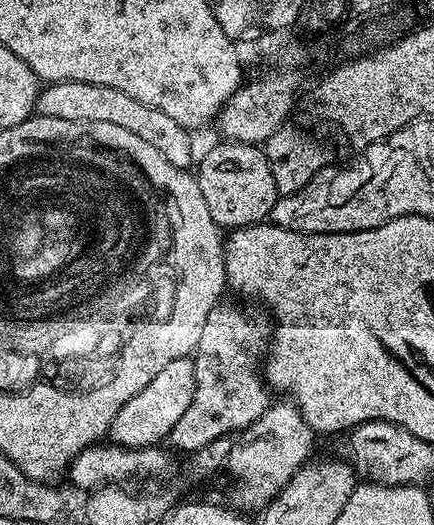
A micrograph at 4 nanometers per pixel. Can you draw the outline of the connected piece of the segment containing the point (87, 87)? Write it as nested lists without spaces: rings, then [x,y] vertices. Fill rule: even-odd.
[[[55,81],[46,84],[38,92],[36,116],[58,117],[61,121],[76,123],[79,121],[106,121],[107,123],[119,123],[127,127],[127,131],[135,131],[151,147],[156,147],[162,155],[175,167],[189,169],[194,164],[193,141],[190,130],[185,129],[175,119],[163,115],[155,107],[147,107],[147,103],[139,103],[139,99],[131,99],[131,95],[119,91],[115,87],[103,87],[95,83],[79,83],[78,81]]]

